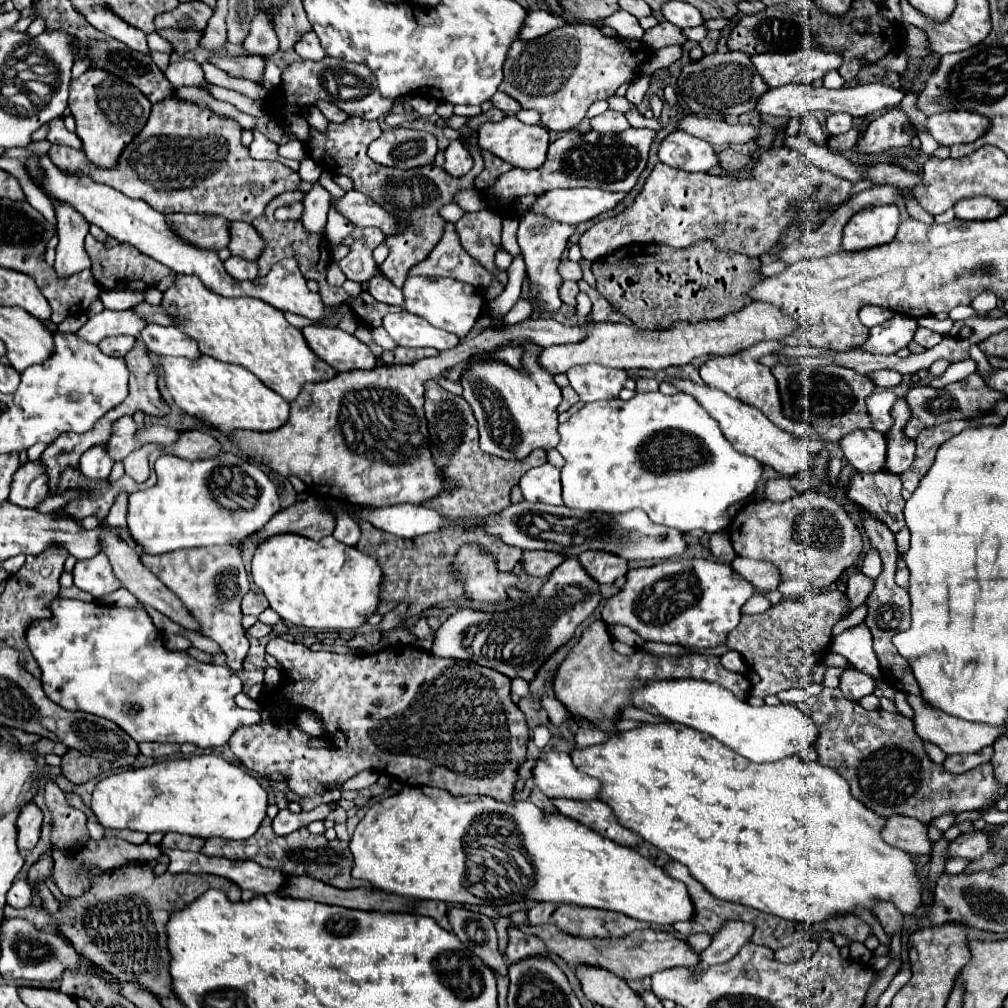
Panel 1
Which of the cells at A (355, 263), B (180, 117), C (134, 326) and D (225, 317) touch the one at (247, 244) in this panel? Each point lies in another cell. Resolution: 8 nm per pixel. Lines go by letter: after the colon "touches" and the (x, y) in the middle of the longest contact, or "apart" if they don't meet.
A: apart
B: touches (241, 221)
C: apart
D: apart

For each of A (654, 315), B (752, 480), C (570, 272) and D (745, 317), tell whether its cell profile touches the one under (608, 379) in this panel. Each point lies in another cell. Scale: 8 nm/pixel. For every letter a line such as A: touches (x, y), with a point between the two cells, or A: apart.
A: apart
B: touches (600, 399)
C: apart
D: touches (598, 364)

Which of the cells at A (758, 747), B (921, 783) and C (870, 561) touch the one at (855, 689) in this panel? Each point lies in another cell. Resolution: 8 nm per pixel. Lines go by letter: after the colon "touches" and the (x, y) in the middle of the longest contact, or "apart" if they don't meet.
A: apart
B: touches (844, 696)
C: apart

